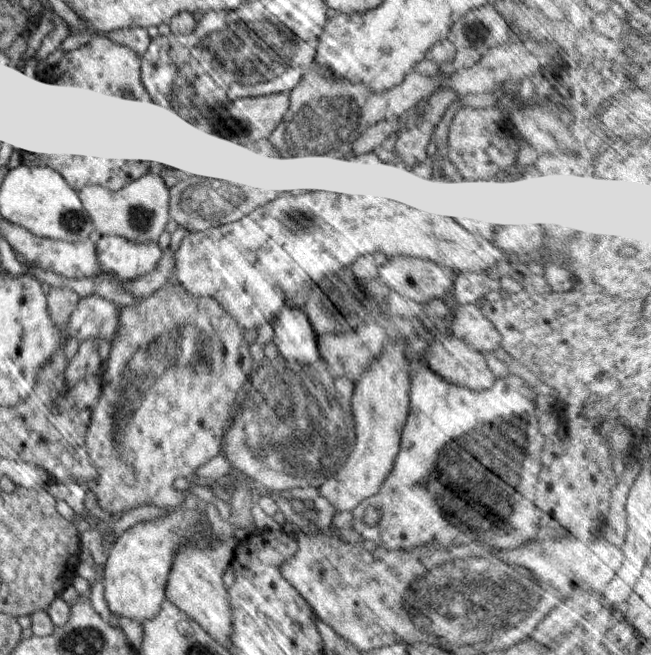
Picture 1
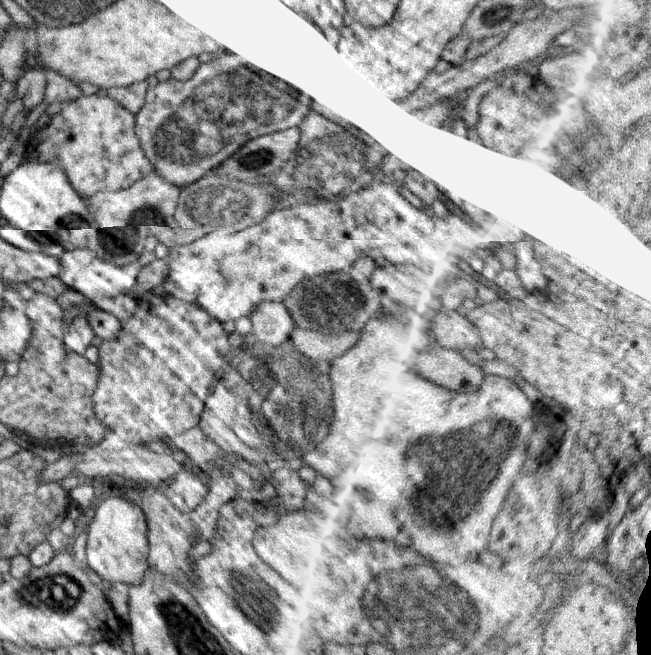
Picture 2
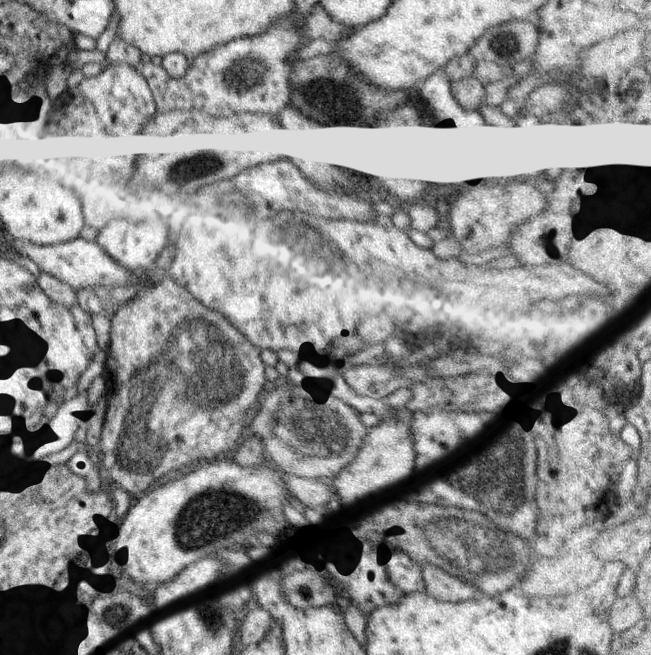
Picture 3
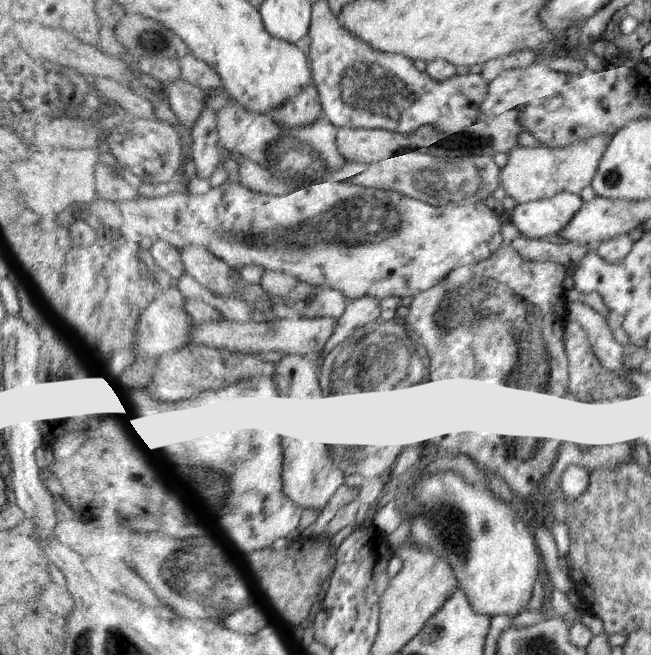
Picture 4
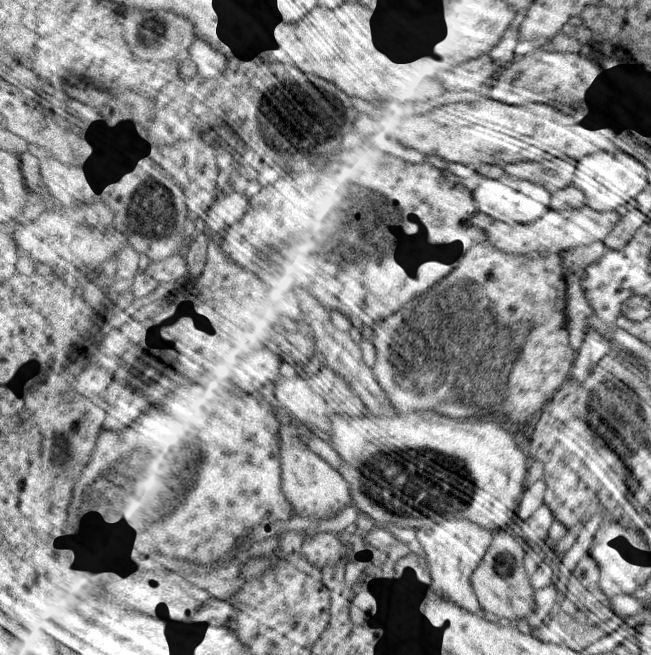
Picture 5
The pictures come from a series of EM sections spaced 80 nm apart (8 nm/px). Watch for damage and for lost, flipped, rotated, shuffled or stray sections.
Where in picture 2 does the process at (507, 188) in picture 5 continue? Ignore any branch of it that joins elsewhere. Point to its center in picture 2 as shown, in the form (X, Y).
(79, 272)

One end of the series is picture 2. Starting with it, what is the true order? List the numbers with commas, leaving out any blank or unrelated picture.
2, 1, 4, 3, 5

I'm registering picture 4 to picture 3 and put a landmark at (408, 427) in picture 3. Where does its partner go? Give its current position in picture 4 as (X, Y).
(288, 392)

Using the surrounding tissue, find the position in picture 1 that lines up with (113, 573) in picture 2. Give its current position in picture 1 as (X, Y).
(131, 621)

